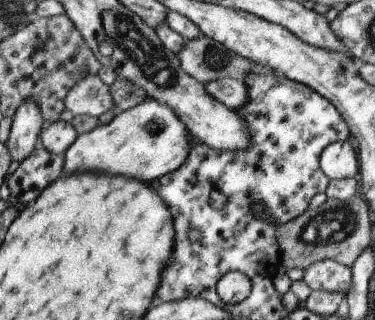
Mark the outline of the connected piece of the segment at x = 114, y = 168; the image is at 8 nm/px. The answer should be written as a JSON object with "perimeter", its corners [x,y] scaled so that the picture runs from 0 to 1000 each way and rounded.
{"perimeter":[[[389,303],[376,328],[312,350],[280,391],[264,388],[235,416],[205,419],[168,481],[165,544],[248,528],[275,544],[408,566],[467,534],[499,497],[507,438],[499,400],[472,372],[456,334]]]}

